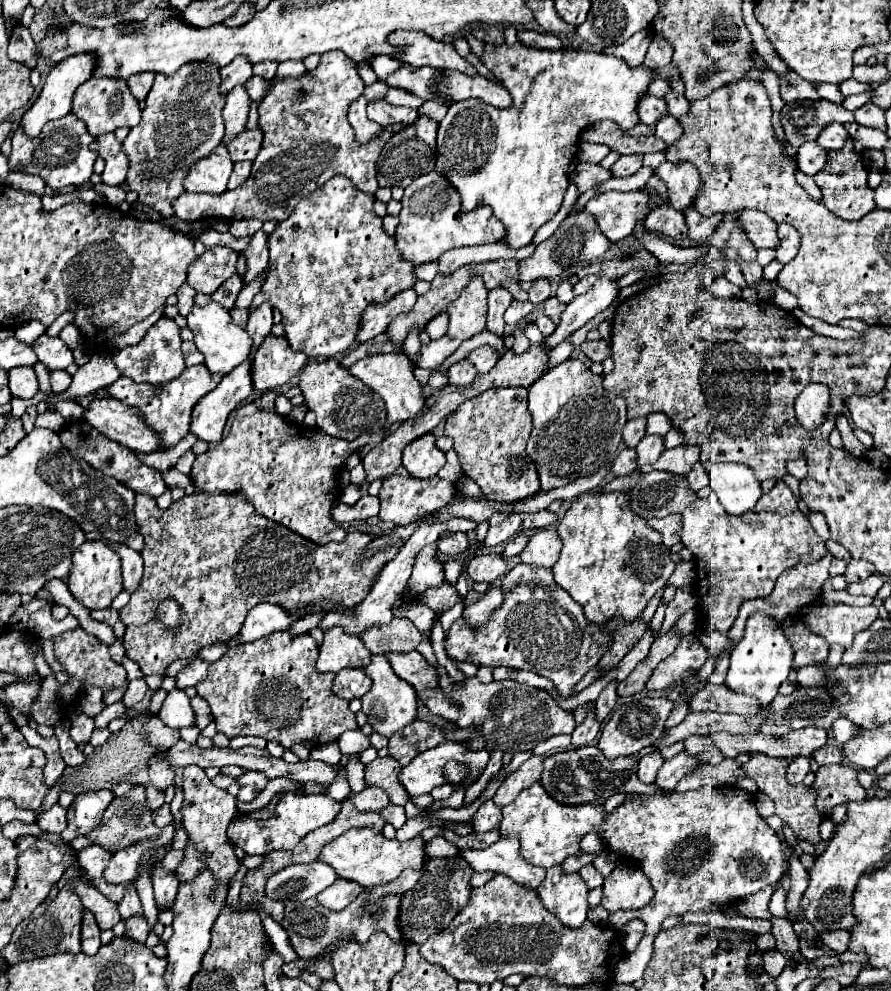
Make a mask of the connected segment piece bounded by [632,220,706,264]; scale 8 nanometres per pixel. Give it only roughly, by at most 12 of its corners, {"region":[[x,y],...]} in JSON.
{"region":[[636,222],[634,238],[646,244],[660,264],[694,262],[704,246],[678,248]]}

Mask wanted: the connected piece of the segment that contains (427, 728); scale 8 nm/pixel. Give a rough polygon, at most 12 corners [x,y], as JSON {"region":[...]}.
{"region":[[412,722],[394,734],[388,756],[400,766],[444,742],[440,728]]}

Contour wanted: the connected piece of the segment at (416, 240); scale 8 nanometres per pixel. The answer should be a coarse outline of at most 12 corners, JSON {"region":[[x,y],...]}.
{"region":[[440,172],[404,190],[396,246],[414,264],[504,240],[492,208],[464,214]]}

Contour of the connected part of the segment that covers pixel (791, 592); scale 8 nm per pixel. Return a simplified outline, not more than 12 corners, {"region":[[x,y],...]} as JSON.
{"region":[[832,554],[790,568],[768,598],[740,606],[730,650],[744,636],[756,610],[783,621],[820,594]]}

